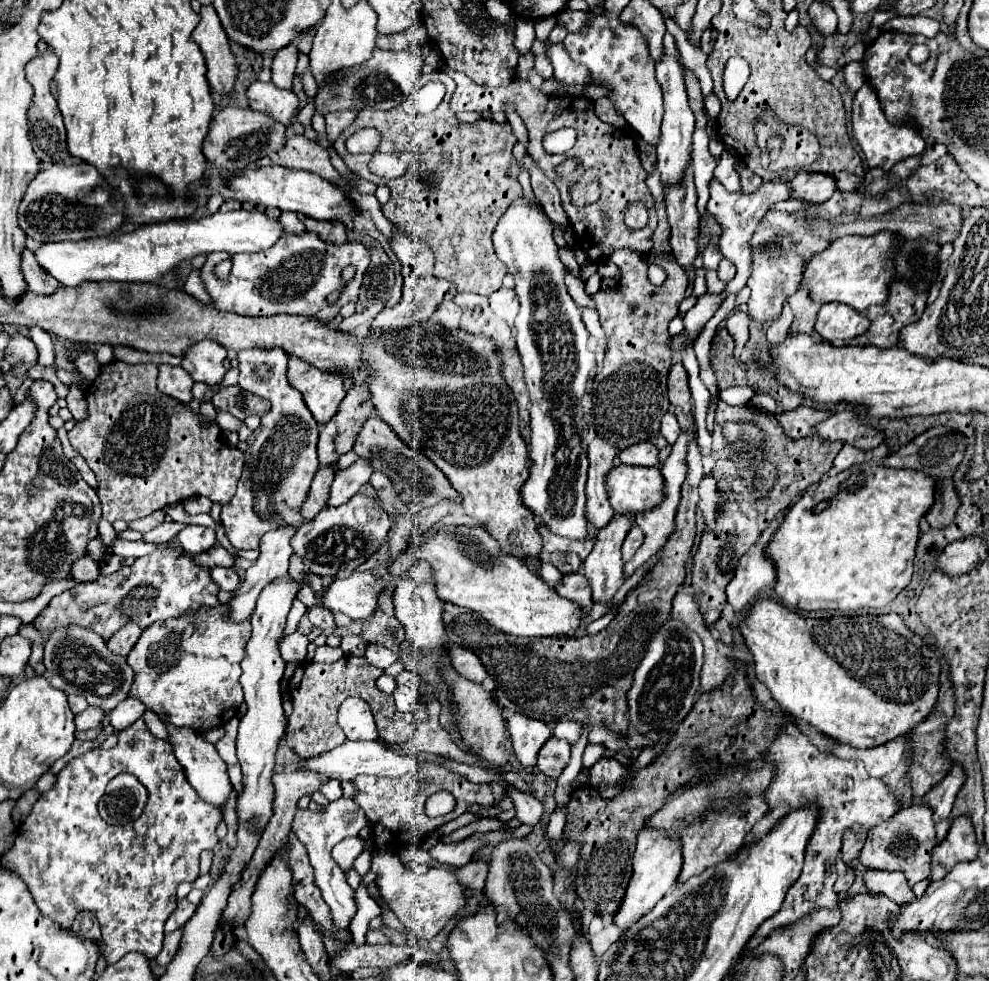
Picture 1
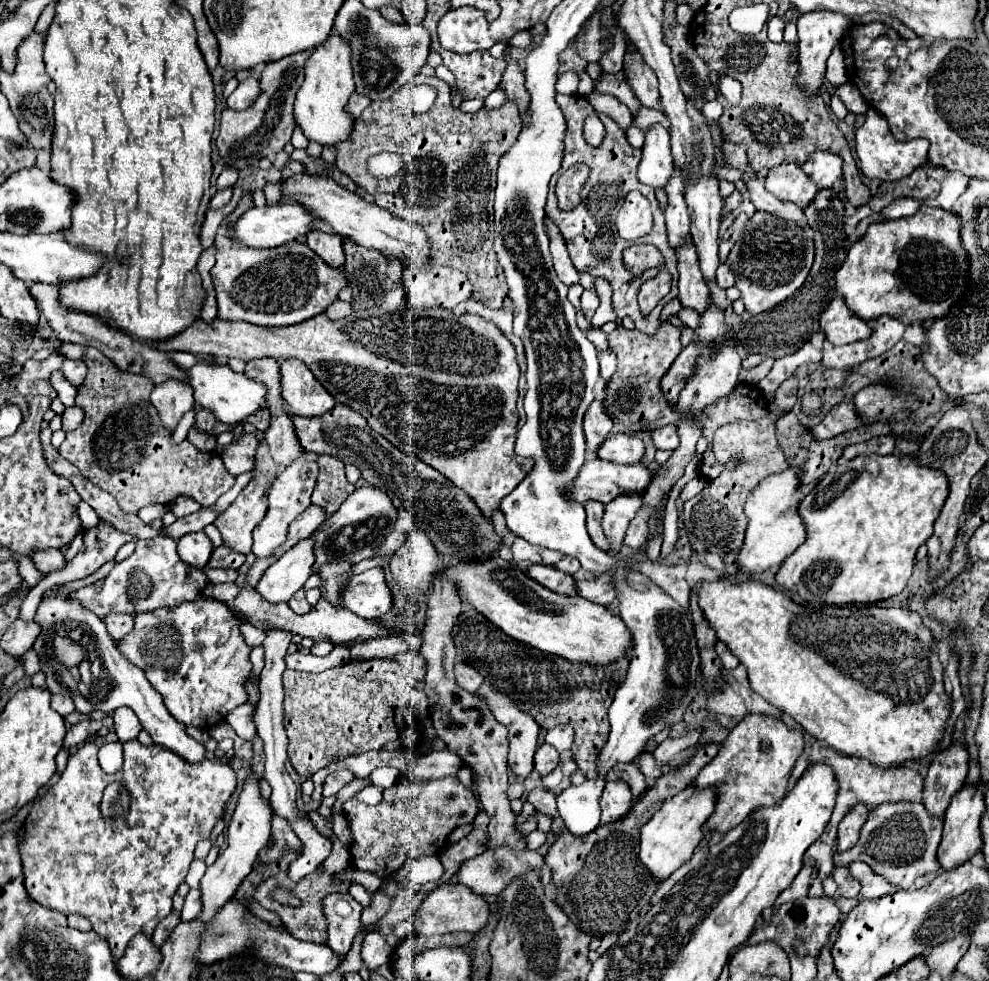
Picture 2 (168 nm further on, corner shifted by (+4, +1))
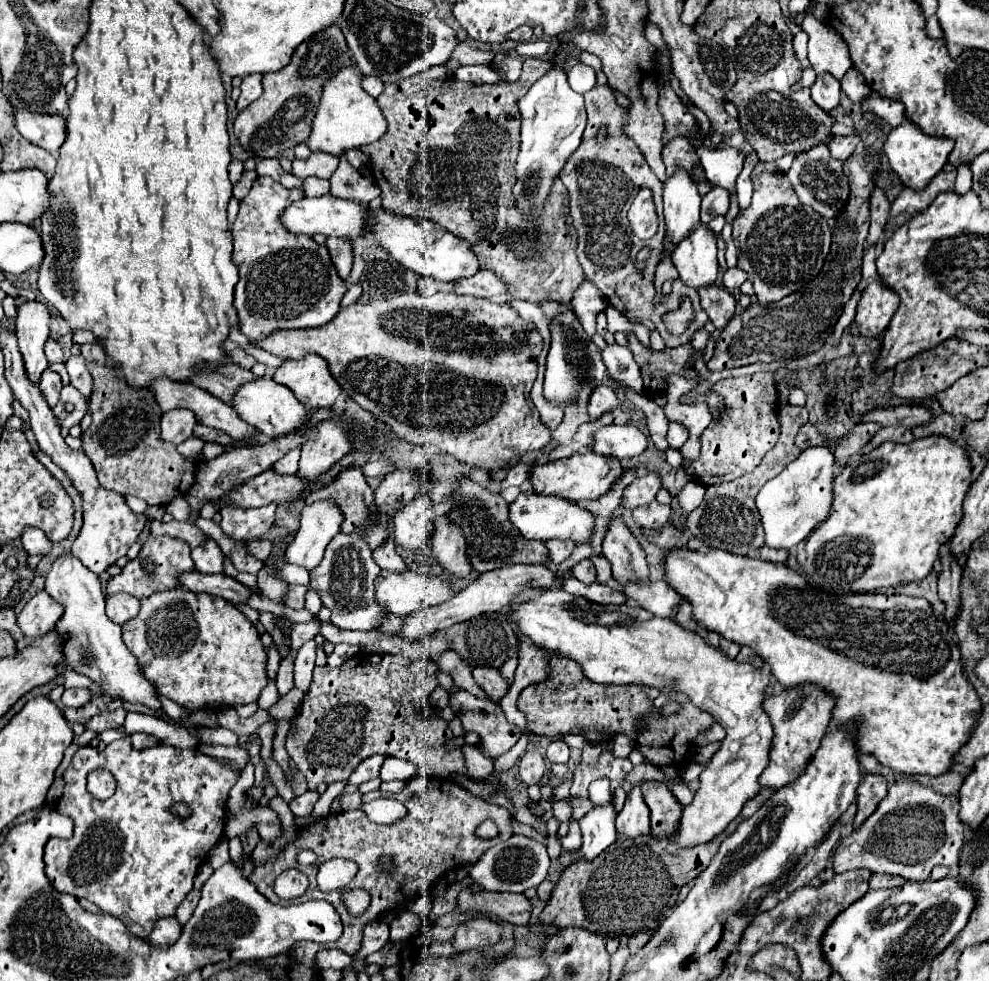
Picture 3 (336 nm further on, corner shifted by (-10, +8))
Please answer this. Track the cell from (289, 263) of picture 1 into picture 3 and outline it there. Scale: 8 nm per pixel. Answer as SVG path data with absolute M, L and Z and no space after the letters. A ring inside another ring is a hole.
M257 177L249 195L241 201L231 229L235 239L233 263L239 267L235 309L239 313L241 333L249 341L267 339L281 329L321 327L341 309L347 285L339 279L327 247L317 245L307 235L295 235L281 225L282 211L303 197L305 193L301 189L287 189L271 177Z

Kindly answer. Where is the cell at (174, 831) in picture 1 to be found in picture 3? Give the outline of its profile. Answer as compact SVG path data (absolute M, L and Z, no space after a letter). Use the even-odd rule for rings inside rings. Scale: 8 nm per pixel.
M123 737L121 741L113 741L111 745L107 745L103 751L97 751L97 747L91 747L91 745L81 747L81 749L75 753L75 757L73 757L71 765L67 767L67 771L63 773L63 777L65 777L65 789L63 789L63 795L61 795L61 799L59 799L59 803L57 803L57 809L59 809L59 813L63 813L63 815L67 815L67 817L73 819L75 829L73 829L73 837L71 837L71 839L57 839L57 837L53 837L53 839L47 841L47 845L45 845L45 875L47 875L47 879L53 883L53 887L55 887L57 891L69 893L69 895L73 895L73 897L77 897L77 899L79 899L79 897L85 897L87 901L95 903L103 913L111 913L113 917L121 919L121 923L123 923L135 937L147 939L147 937L151 935L151 931L153 931L155 921L157 921L157 919L163 919L163 917L173 917L175 911L177 911L177 907L179 907L179 903L181 903L181 901L187 897L187 893L193 889L193 879L195 879L197 869L199 869L203 863L207 863L209 851L217 845L217 841L219 841L221 835L223 835L223 827L225 827L225 821L227 821L227 799L229 799L229 791L231 791L231 787L237 783L239 775L237 775L231 767L223 765L221 761L203 755L199 749L177 749L177 747L171 747L171 745L155 745L155 747L137 751L137 749L133 749L133 745L131 745L131 737ZM93 769L105 769L105 771L109 771L109 773L115 777L115 781L117 781L117 789L115 789L113 797L109 797L107 801L95 799L95 797L85 789L87 773L93 771ZM177 801L187 803L187 805L191 807L193 815L191 815L189 819L181 819L181 817L171 815L169 809L171 809L171 805L177 803Z

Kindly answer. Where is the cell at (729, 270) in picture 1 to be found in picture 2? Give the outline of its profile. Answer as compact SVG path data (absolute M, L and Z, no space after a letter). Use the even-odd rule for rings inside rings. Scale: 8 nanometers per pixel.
M721 264L721 266L717 268L717 286L719 286L719 288L735 286L735 276L733 276L733 272L729 270L727 264Z

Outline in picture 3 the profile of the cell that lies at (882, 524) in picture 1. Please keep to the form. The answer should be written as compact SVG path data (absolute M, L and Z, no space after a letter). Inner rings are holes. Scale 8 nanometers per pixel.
M929 435L925 439L915 439L911 443L887 441L887 443L879 445L879 447L863 453L861 459L849 461L845 465L845 469L835 477L835 481L833 481L833 503L831 503L829 517L819 527L815 527L815 531L807 539L803 539L803 543L797 545L797 561L799 561L801 569L803 569L803 573L807 575L807 579L815 587L819 587L825 593L833 593L833 595L873 593L873 591L883 589L883 587L903 587L903 585L907 585L911 581L919 581L919 579L929 575L929 571L933 569L935 559L939 557L939 549L955 535L955 527L959 525L959 521L963 517L963 499L965 499L971 483L973 483L973 477L971 477L971 457L967 455L967 451L963 447L953 443L949 437Z

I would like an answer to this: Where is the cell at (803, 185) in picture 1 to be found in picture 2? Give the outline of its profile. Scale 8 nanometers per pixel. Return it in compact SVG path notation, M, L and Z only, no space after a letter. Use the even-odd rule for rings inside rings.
M815 152L801 168L819 188L833 188L841 176L841 158L829 152Z

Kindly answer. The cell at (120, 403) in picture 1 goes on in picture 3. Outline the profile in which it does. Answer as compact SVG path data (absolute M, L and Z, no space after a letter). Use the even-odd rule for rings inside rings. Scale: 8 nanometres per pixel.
M99 343L81 345L87 371L93 377L93 393L89 397L91 425L83 435L83 451L91 459L101 487L119 495L137 495L147 505L167 505L175 497L183 497L191 487L197 465L186 460L171 447L159 443L161 411L153 391L135 391L123 379L115 379L115 371L103 367L103 347Z

